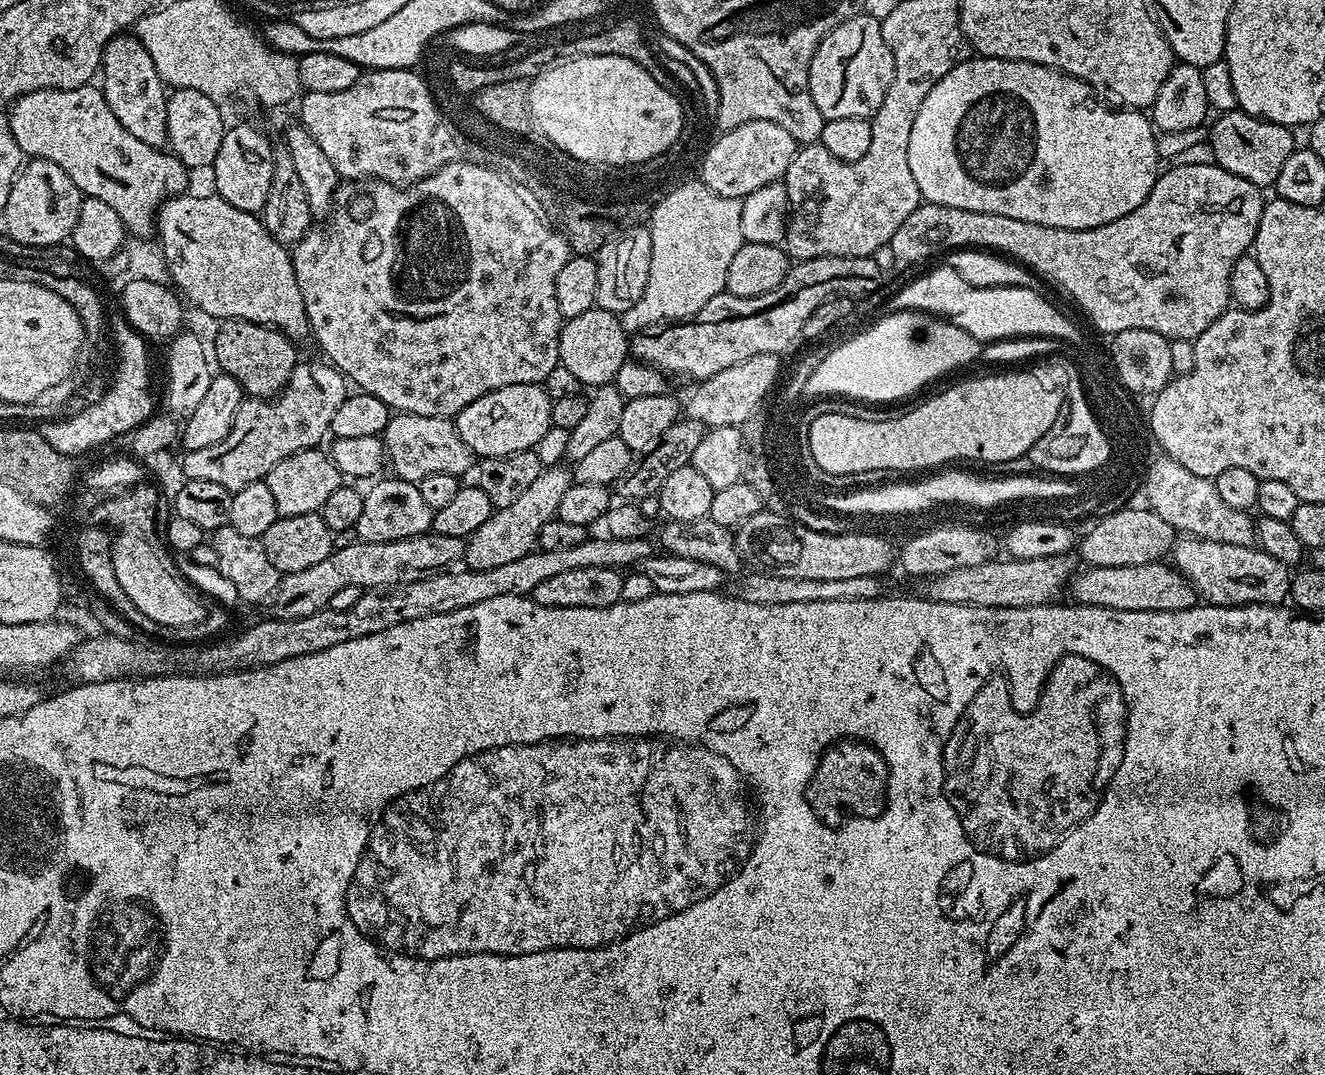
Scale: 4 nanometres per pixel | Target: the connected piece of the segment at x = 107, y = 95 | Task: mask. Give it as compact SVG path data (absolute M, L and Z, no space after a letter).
M124 35L113 36L104 45L104 52L100 56L98 80L101 80L99 83L102 85L104 101L110 110L114 110L114 118L118 118L118 122L122 122L122 126L126 126L134 138L146 142L146 146L151 148L163 149L168 143L166 85L154 66L154 58L150 58L139 36Z

